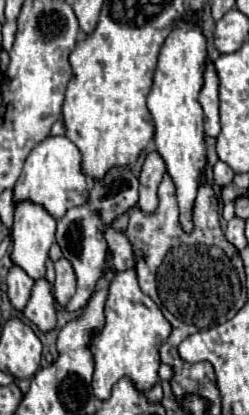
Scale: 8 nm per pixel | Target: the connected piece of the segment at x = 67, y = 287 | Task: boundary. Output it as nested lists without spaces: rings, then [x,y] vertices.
[[[60,259],[56,265],[56,281],[54,281],[54,299],[58,307],[66,307],[72,295],[76,293],[76,277],[74,269],[66,259]]]

